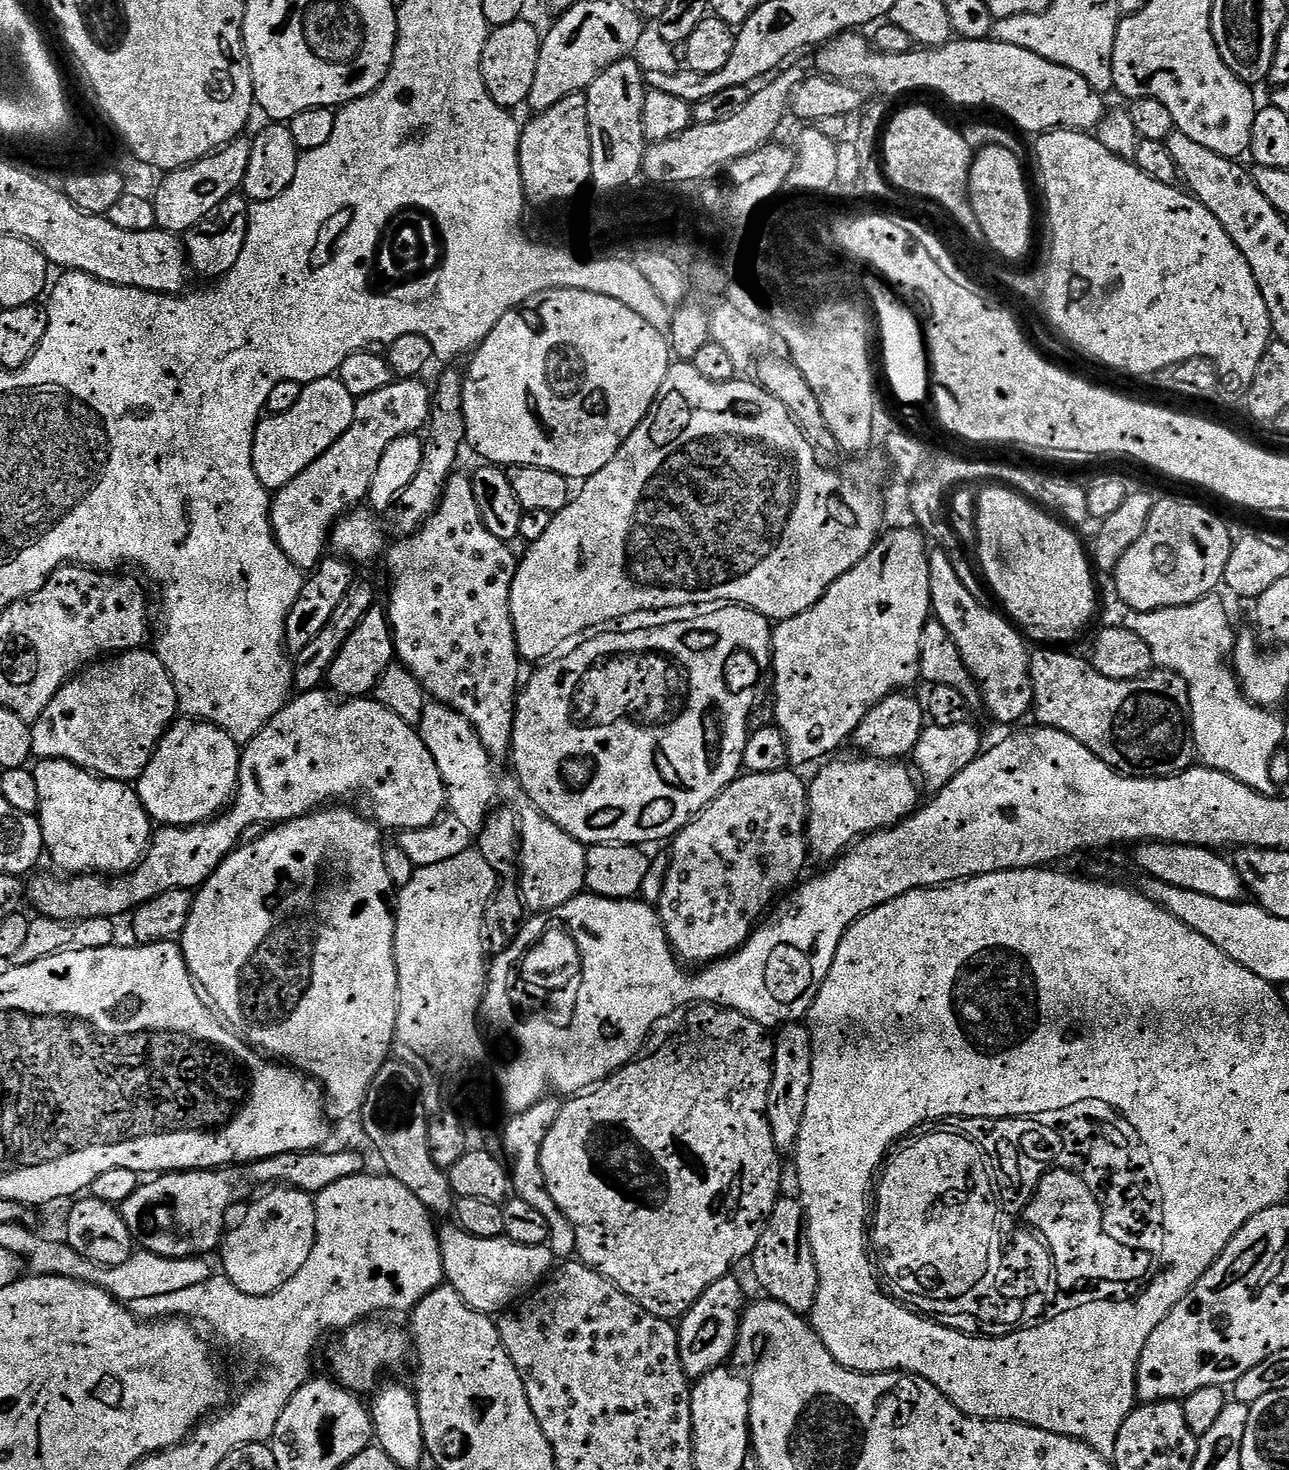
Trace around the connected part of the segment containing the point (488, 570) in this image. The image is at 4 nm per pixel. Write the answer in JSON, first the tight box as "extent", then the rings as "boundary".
{"extent":[386,470,522,761],"boundary":[[[463,470],[453,472],[448,480],[448,485],[444,487],[444,496],[436,507],[436,513],[424,523],[424,527],[413,533],[412,536],[397,539],[395,543],[396,556],[392,556],[388,560],[388,572],[392,575],[392,589],[388,592],[388,604],[386,603],[388,627],[392,629],[392,640],[396,644],[395,659],[420,683],[424,692],[433,701],[448,704],[458,714],[462,714],[469,720],[474,726],[482,746],[486,746],[486,750],[492,755],[493,761],[507,761],[512,751],[512,723],[516,717],[516,698],[522,684],[522,676],[520,680],[522,657],[516,645],[514,618],[510,610],[510,594],[514,586],[518,559],[510,554],[505,541],[494,538],[494,534],[490,534],[490,530],[486,530],[486,522],[482,522],[482,514],[478,514],[478,502],[474,502],[472,477]]]}

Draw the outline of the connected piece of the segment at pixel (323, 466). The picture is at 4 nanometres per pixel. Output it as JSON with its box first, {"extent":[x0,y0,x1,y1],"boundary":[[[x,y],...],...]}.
{"extent":[271,378,432,568],"boundary":[[[400,378],[382,386],[382,390],[374,390],[374,394],[359,397],[350,430],[346,430],[322,458],[306,466],[298,478],[275,489],[271,497],[272,533],[282,554],[286,554],[296,568],[315,568],[326,555],[333,524],[367,501],[382,450],[398,438],[417,435],[427,425],[432,393],[424,382],[420,378]]]}

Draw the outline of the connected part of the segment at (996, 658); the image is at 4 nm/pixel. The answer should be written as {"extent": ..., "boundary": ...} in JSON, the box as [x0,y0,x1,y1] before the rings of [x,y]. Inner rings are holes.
{"extent":[928,546,1033,724],"boundary":[[[936,546],[929,551],[928,565],[930,566],[930,598],[934,618],[942,622],[943,628],[958,646],[962,660],[966,662],[967,669],[980,687],[983,707],[986,706],[989,714],[1002,724],[1012,724],[1026,714],[1029,715],[1033,702],[1033,684],[1029,677],[1030,650],[1026,648],[1025,637],[1001,613],[998,615],[986,608],[983,601],[976,599],[969,590],[966,590],[966,587],[962,586],[957,571],[954,570],[950,558],[943,549]]]}

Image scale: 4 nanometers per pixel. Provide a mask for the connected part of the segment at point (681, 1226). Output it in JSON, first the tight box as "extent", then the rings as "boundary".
{"extent":[541,1006,782,1322],"boundary":[[[696,1006],[688,1014],[688,1029],[673,1048],[668,1048],[665,1052],[656,1052],[653,1056],[637,1058],[609,1076],[595,1090],[565,1099],[561,1114],[546,1134],[541,1150],[545,1188],[557,1203],[558,1210],[576,1228],[576,1251],[579,1259],[595,1272],[601,1272],[609,1282],[618,1285],[631,1300],[641,1304],[647,1312],[673,1322],[685,1316],[711,1284],[729,1275],[735,1264],[740,1264],[743,1260],[745,1263],[751,1257],[752,1251],[758,1246],[758,1238],[762,1238],[762,1230],[782,1195],[782,1156],[774,1146],[774,1134],[770,1134],[768,1121],[773,1046],[769,1033],[764,1025],[746,1018],[746,1014],[736,1012],[733,1008]]]}

